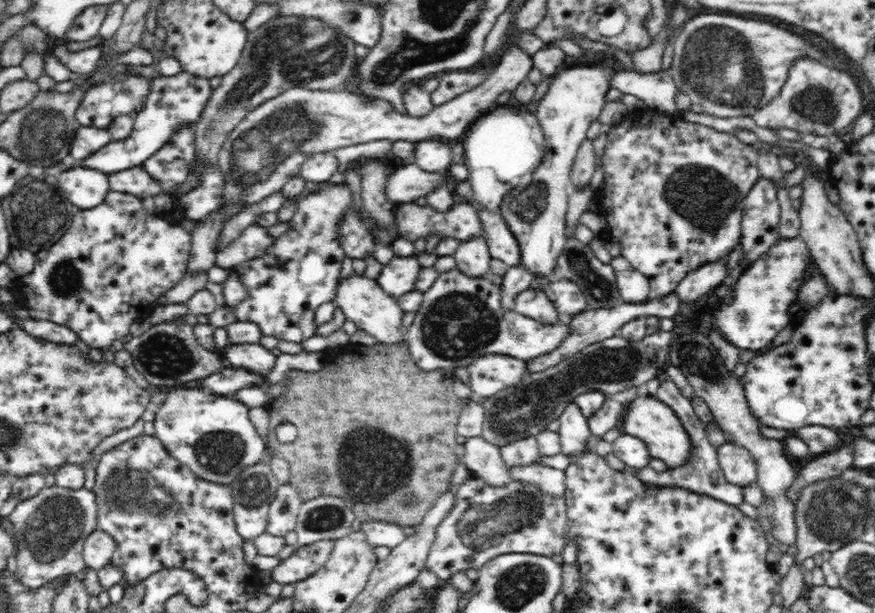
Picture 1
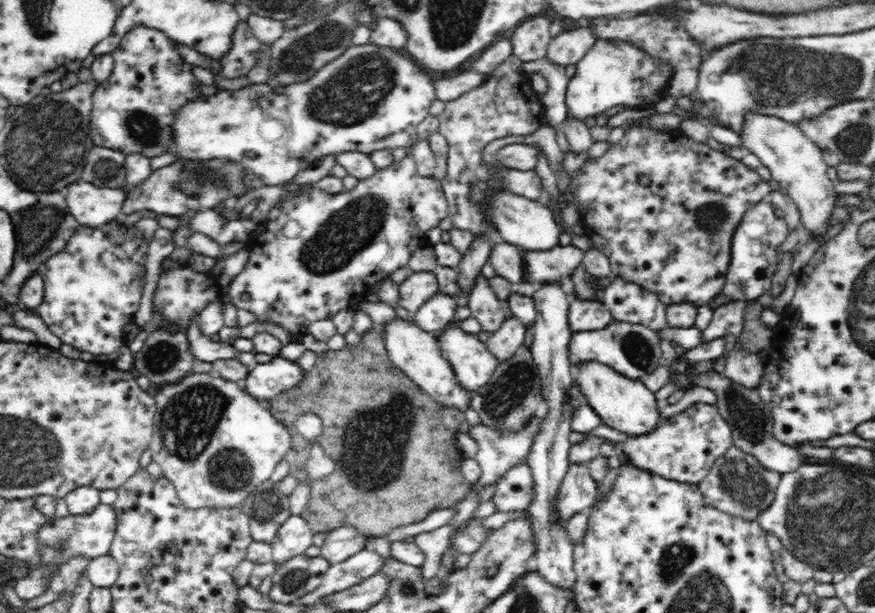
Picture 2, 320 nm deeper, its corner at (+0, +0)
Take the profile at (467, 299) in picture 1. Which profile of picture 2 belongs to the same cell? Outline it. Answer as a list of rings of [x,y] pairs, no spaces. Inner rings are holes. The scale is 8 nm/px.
[[[614,320],[602,330],[572,332],[567,352],[572,365],[578,366],[585,362],[598,361],[616,370],[620,375],[640,381],[644,381],[658,366],[667,365],[667,360],[662,354],[660,337],[651,328]]]

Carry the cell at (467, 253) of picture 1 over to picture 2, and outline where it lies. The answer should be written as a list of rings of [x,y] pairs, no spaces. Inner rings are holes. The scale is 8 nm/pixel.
[[[478,274],[478,278],[474,278],[474,286],[470,286],[467,306],[471,310],[471,316],[481,324],[481,330],[486,332],[498,330],[504,318],[508,320],[513,316],[509,301],[498,298],[482,274]]]

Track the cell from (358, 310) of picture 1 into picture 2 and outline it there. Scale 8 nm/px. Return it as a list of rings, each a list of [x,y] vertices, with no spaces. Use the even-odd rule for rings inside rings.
[[[396,320],[384,328],[383,344],[386,345],[388,358],[404,374],[414,381],[422,391],[436,399],[442,406],[455,406],[465,412],[474,402],[474,393],[462,388],[455,379],[452,366],[445,358],[433,333],[422,330],[417,323]]]

